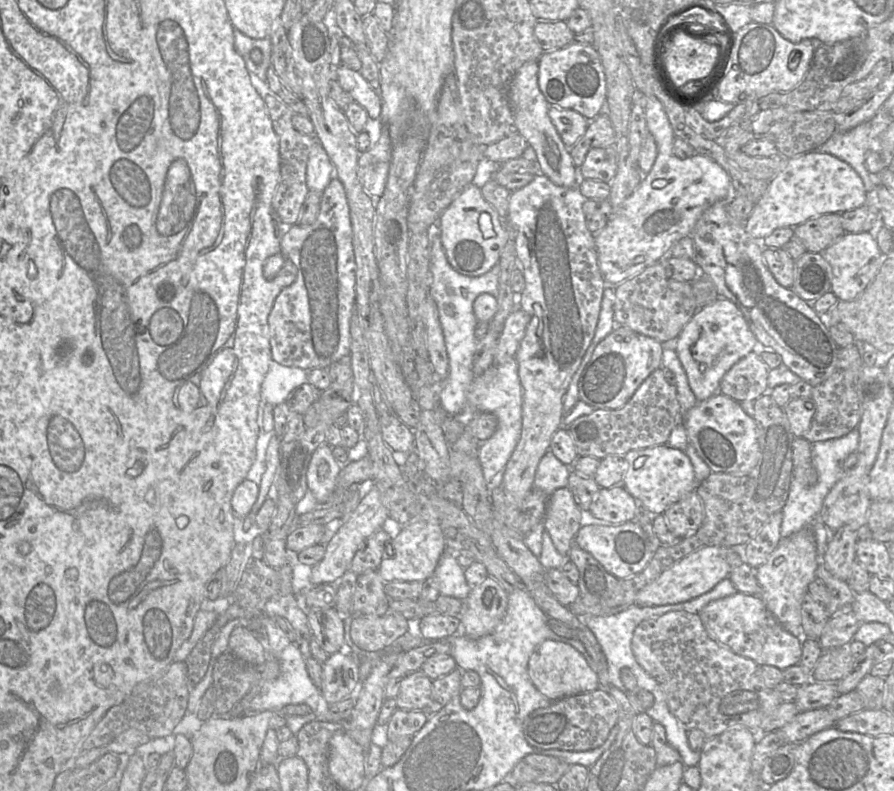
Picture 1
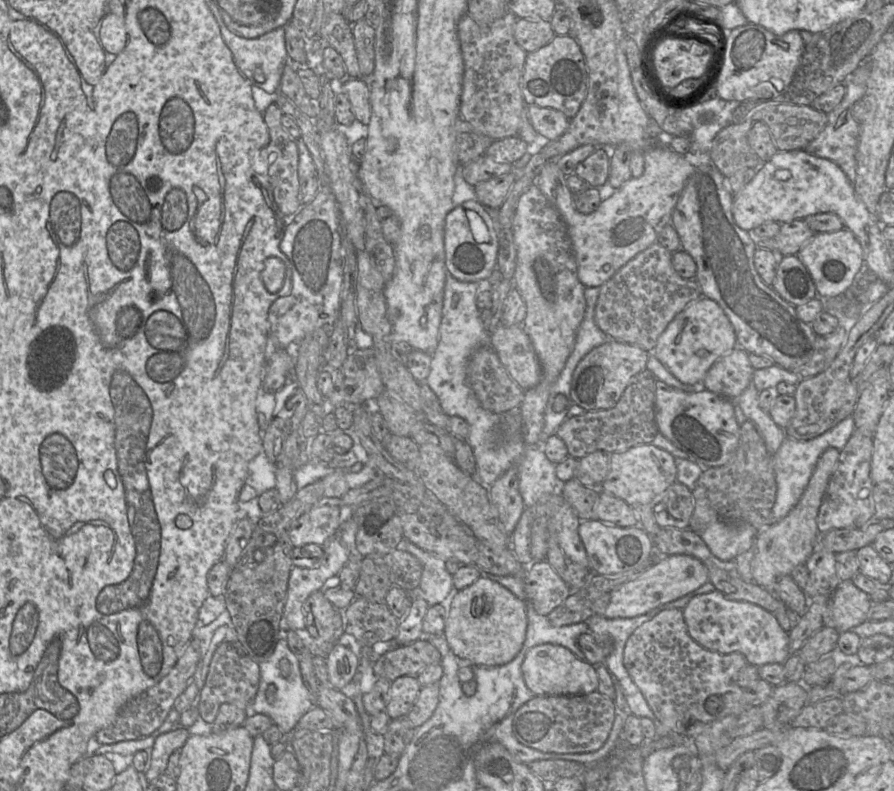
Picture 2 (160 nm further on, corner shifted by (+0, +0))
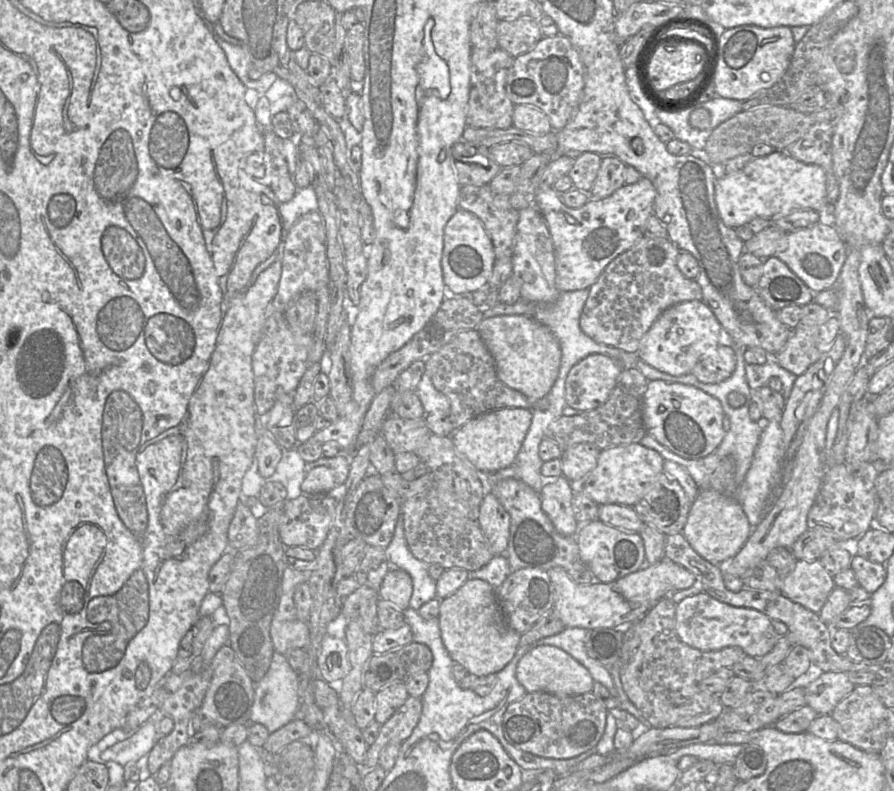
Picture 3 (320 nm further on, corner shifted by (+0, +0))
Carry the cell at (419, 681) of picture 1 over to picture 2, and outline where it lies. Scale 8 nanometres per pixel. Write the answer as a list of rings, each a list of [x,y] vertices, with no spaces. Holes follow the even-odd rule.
[[[401,676],[391,682],[389,701],[385,709],[391,720],[407,716],[421,688],[415,676]]]

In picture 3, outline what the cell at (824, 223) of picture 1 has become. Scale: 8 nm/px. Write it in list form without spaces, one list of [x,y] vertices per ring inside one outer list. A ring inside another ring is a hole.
[[[771,224],[754,234],[750,240],[744,242],[744,252],[752,253],[761,259],[775,256],[777,252],[784,251],[787,248],[788,233]]]

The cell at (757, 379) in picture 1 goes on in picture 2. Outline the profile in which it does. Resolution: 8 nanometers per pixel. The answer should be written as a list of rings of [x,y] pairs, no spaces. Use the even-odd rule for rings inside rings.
[[[736,346],[713,363],[702,383],[706,390],[732,401],[752,382],[753,372],[749,353]]]

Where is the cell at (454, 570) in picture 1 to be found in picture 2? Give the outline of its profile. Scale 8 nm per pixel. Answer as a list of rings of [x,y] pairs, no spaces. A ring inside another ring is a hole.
[[[403,537],[396,549],[409,552],[422,565],[422,576],[419,590],[429,607],[447,603],[455,592],[452,575],[447,571],[445,560],[438,555],[427,552]]]

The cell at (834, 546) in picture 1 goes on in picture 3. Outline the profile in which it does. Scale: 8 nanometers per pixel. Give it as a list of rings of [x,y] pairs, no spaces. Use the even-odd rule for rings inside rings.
[[[799,559],[794,570],[782,577],[780,592],[793,602],[819,614],[835,587],[833,576],[820,560]]]

